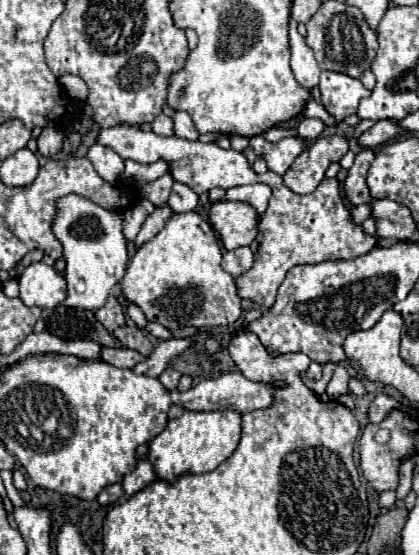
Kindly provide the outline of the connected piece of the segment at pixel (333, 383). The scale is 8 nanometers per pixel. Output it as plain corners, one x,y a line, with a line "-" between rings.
337,365
325,393
329,397
337,399
337,397
343,395
343,393
349,393
347,383
349,383
349,373
347,373
347,369
345,369
343,365

